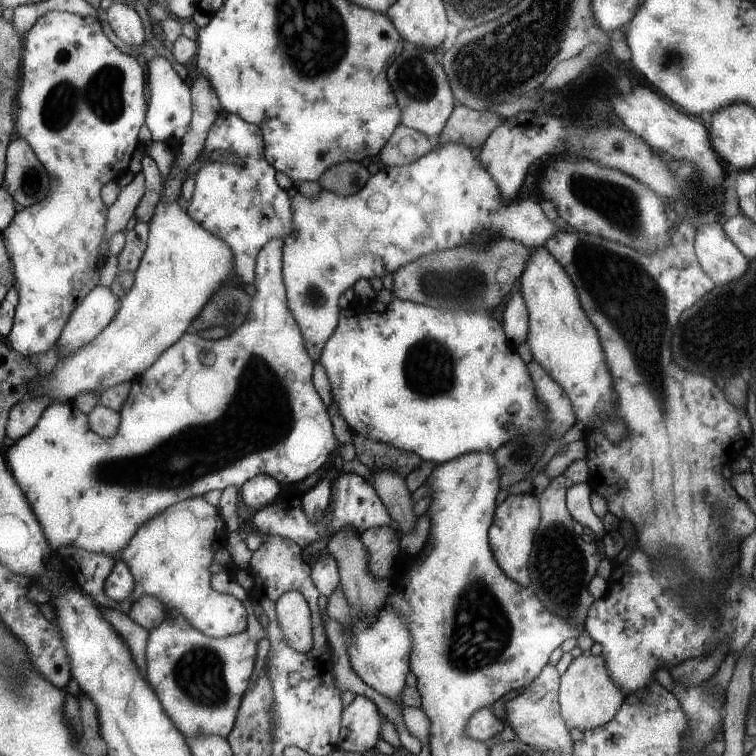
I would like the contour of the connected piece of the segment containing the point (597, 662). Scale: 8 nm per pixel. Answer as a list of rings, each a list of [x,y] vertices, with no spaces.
[[[588,652],[582,653],[571,662],[559,686],[559,703],[564,722],[567,722],[569,728],[582,731],[609,723],[622,708],[625,700],[625,694],[622,694],[622,690],[616,686],[608,672],[606,660],[602,655],[594,656]]]

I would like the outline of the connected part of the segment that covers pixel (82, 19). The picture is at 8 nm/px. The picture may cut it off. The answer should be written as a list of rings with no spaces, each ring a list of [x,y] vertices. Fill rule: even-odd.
[[[48,11],[44,13],[27,29],[24,38],[24,86],[22,90],[18,90],[18,122],[16,122],[16,134],[18,137],[24,138],[32,150],[38,155],[39,159],[46,167],[51,185],[48,188],[48,196],[42,198],[40,202],[28,206],[28,208],[19,208],[12,218],[12,222],[6,229],[2,230],[2,238],[4,238],[4,246],[6,246],[6,254],[10,258],[12,264],[12,276],[14,276],[13,286],[18,290],[18,304],[15,308],[14,322],[9,336],[5,339],[16,352],[20,352],[23,356],[37,356],[42,352],[47,352],[54,348],[57,344],[60,334],[67,326],[67,322],[71,320],[71,314],[75,312],[80,304],[82,304],[94,286],[99,284],[98,252],[102,250],[102,242],[104,242],[104,234],[106,234],[106,204],[103,202],[102,188],[107,182],[116,181],[122,174],[128,171],[130,158],[134,154],[134,150],[138,148],[138,132],[144,124],[146,110],[148,110],[148,102],[144,98],[144,84],[146,84],[146,72],[144,72],[144,64],[138,62],[134,55],[124,53],[117,47],[109,35],[107,26],[103,25],[99,18],[92,16],[78,16],[64,11]]]

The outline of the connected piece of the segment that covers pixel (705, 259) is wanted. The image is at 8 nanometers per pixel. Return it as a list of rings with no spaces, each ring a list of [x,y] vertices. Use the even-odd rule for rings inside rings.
[[[712,218],[696,228],[695,250],[715,286],[726,286],[746,274],[752,260],[727,235],[722,220]]]

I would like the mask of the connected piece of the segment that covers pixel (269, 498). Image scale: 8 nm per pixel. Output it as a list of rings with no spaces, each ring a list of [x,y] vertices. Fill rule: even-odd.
[[[260,474],[246,481],[239,490],[244,504],[257,511],[274,501],[282,493],[282,486],[272,476]]]

